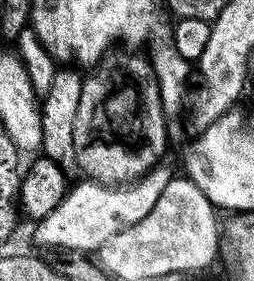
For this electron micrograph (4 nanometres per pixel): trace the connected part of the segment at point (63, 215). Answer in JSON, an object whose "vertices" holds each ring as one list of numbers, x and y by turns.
{"vertices":[[157,165,139,179,121,186,104,186,95,181,80,183,71,188,58,206,47,217,35,224,36,239,41,248,60,248,87,253,99,252,106,241,134,225,154,208,162,191,174,177,164,165]]}

